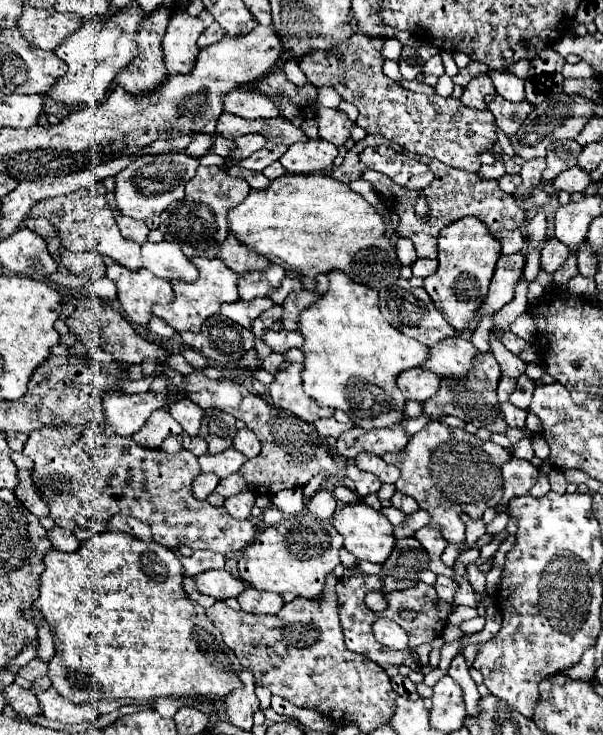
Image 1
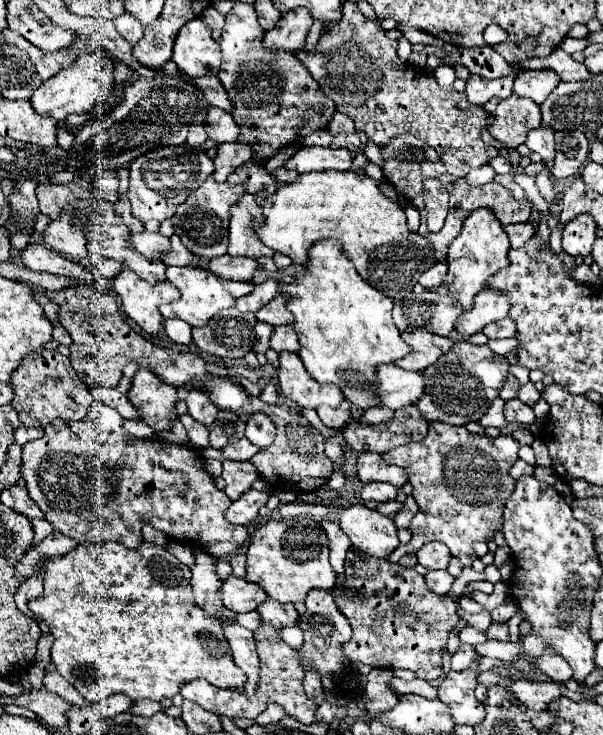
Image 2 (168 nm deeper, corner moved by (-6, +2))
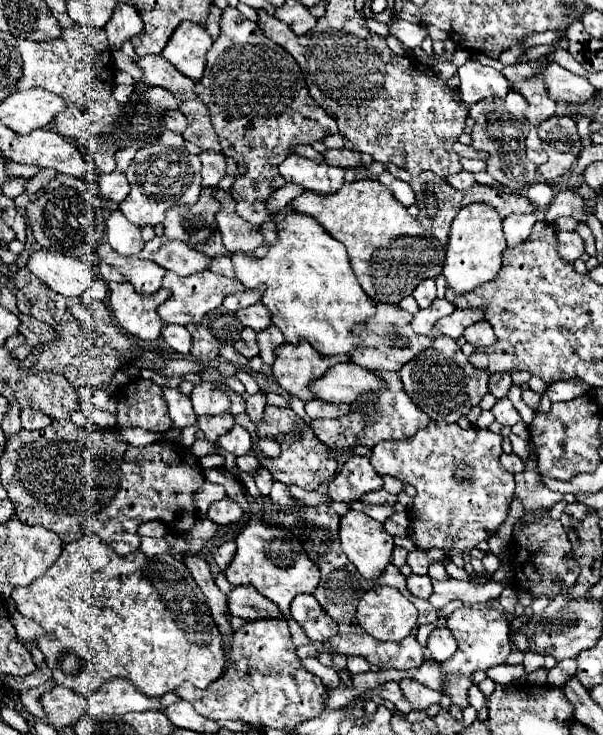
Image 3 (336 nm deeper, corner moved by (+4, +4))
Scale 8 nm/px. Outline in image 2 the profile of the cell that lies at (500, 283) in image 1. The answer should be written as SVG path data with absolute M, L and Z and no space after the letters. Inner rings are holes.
M483 289L483 293L479 293L473 299L471 311L465 311L457 319L455 329L469 337L481 331L487 323L507 317L507 313L509 313L509 295L499 289Z

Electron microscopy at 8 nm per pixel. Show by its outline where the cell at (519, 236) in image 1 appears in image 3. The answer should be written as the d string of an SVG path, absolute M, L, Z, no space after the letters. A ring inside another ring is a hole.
M509 215L503 221L503 229L505 229L505 237L507 237L507 245L515 247L519 243L523 243L529 235L533 225L537 223L537 215Z

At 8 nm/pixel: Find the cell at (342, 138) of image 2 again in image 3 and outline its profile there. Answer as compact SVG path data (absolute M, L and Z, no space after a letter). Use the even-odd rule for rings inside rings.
M329 149L325 153L325 163L341 169L353 169L361 165L361 153L349 151L349 149Z

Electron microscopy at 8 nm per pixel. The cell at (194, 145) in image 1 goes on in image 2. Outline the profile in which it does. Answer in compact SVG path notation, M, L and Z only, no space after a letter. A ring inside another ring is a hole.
M191 125L187 135L187 145L193 149L201 149L201 145L207 141L207 131L203 125Z

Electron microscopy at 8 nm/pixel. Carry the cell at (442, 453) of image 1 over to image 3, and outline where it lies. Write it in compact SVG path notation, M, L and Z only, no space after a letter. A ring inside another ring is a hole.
M431 421L425 429L419 429L413 437L403 441L381 441L373 447L371 465L379 475L391 475L399 481L405 481L417 489L415 505L411 509L411 525L413 525L413 541L421 549L439 547L445 555L463 555L471 551L477 543L487 541L497 527L505 521L509 505L513 501L515 481L509 471L499 463L503 437L491 433L487 429L461 429L457 423L435 423Z

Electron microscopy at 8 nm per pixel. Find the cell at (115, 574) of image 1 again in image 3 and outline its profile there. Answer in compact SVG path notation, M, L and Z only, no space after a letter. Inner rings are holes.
M89 535L67 543L59 559L29 587L13 589L11 597L17 611L27 619L37 621L45 631L45 635L37 639L37 647L43 651L55 683L85 697L91 697L113 675L133 681L141 693L149 697L161 697L183 681L191 681L195 687L205 689L221 677L225 669L225 651L215 621L201 609L205 603L201 589L189 569L171 555L153 563L149 563L143 553L129 557L129 561L119 557L107 543Z

